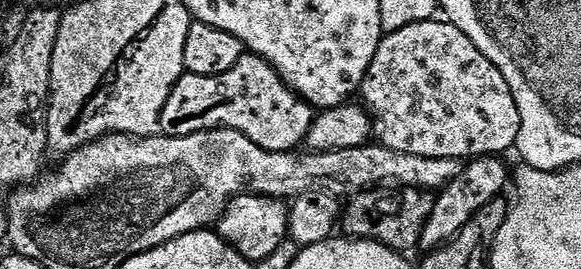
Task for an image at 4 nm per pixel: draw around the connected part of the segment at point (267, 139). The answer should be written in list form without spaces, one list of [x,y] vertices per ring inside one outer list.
[[[244,52],[241,60],[221,76],[184,73],[165,100],[159,130],[168,138],[198,130],[239,130],[261,148],[291,152],[306,139],[312,117],[312,107],[284,84],[264,58]]]

